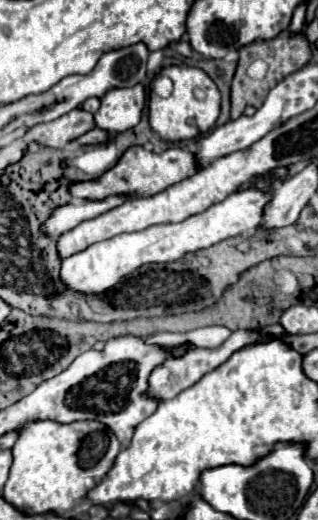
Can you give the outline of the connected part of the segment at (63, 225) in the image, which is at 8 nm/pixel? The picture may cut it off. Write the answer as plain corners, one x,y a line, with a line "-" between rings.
110,195
102,201
82,201
82,203
66,203
56,207
50,217
40,225
40,231
48,237
60,237
62,233
74,229
78,223
86,219
94,219
122,203
126,203
130,197
128,195

